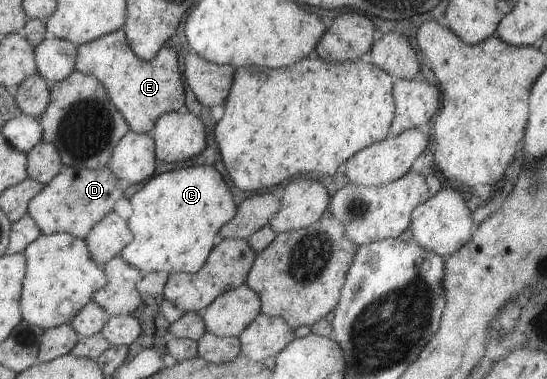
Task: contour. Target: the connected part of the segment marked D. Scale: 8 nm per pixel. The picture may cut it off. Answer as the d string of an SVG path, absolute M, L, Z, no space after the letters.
M67 166L45 183L42 191L32 196L27 203L26 213L45 236L66 232L72 237L84 240L90 228L102 216L113 211L114 202L121 197L123 188L121 181L112 175L107 166L100 170Z

